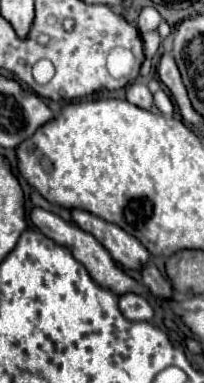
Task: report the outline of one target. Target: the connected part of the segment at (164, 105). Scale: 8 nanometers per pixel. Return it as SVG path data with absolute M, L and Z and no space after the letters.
M162 89L154 93L154 105L156 105L156 107L158 107L166 117L170 117L170 115L174 113L174 105L172 105L170 97L168 97Z

